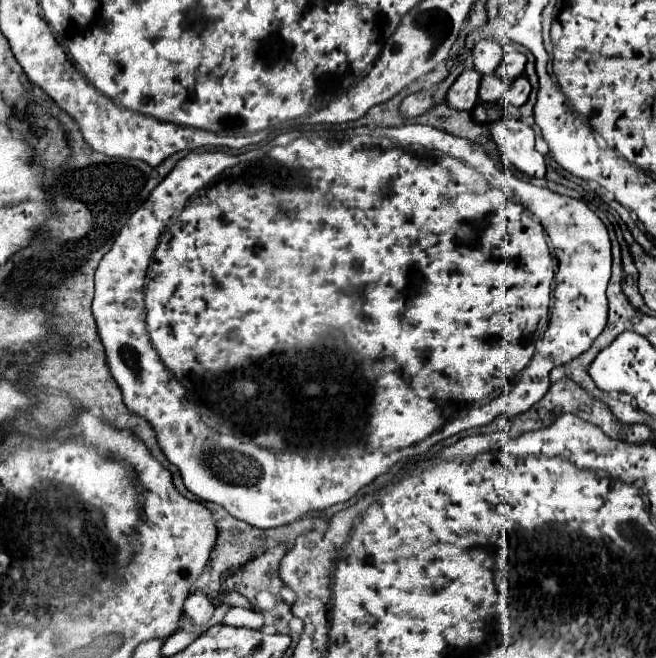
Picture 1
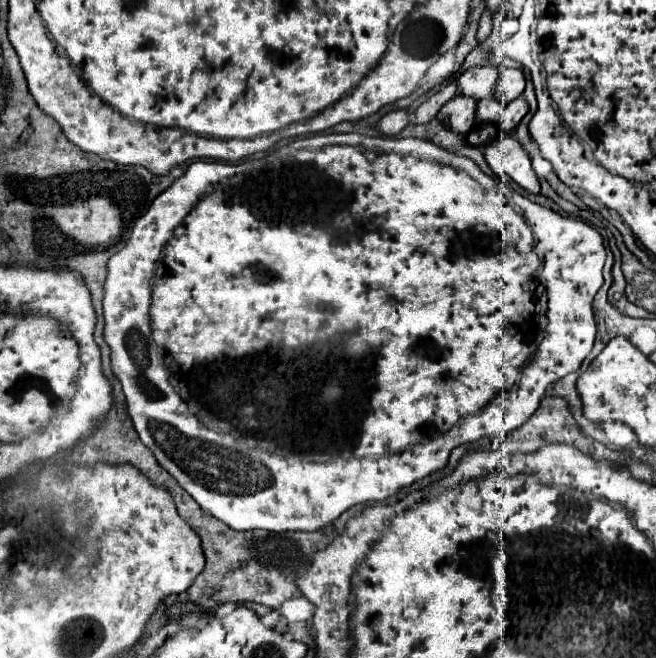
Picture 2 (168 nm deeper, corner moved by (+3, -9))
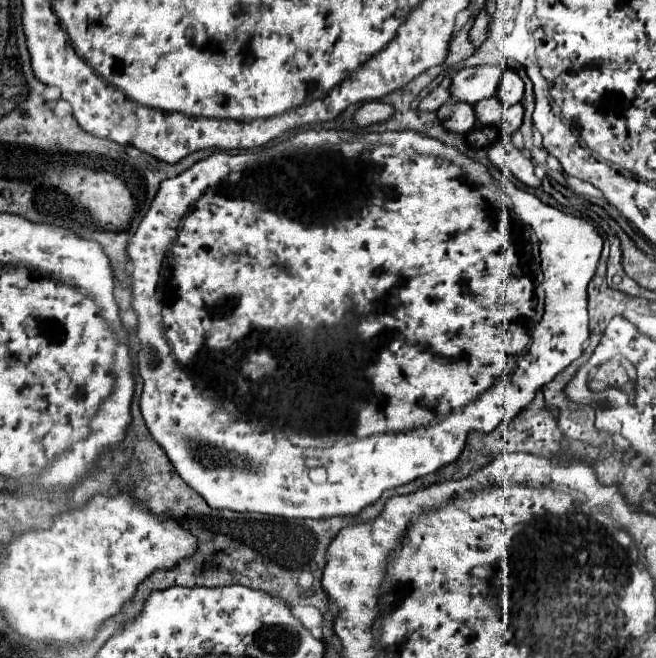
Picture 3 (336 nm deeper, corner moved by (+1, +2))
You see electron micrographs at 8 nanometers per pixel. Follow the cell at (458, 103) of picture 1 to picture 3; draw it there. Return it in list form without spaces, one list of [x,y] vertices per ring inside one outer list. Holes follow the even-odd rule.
[[[446,103],[438,109],[438,119],[444,125],[446,131],[452,133],[460,133],[466,135],[474,125],[476,125],[476,117],[474,117],[474,109],[468,103]]]

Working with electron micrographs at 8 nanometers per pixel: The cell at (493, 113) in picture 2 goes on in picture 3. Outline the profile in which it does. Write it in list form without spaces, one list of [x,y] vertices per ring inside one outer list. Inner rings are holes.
[[[490,97],[490,99],[484,99],[480,103],[474,105],[474,113],[476,113],[476,119],[480,125],[498,125],[498,121],[502,121],[502,113],[504,113],[504,107],[500,105],[498,97]]]

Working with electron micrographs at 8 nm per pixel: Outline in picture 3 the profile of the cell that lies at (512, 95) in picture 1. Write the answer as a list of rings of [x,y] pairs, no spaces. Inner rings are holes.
[[[520,103],[508,107],[506,117],[504,117],[504,125],[502,125],[502,135],[512,137],[512,133],[518,131],[518,127],[522,125],[522,117],[524,117],[524,109]]]

